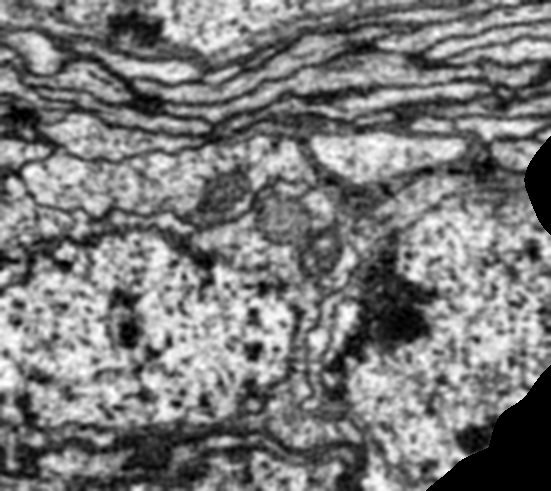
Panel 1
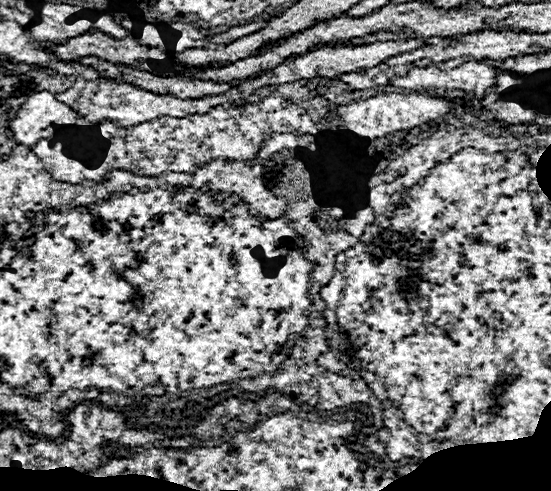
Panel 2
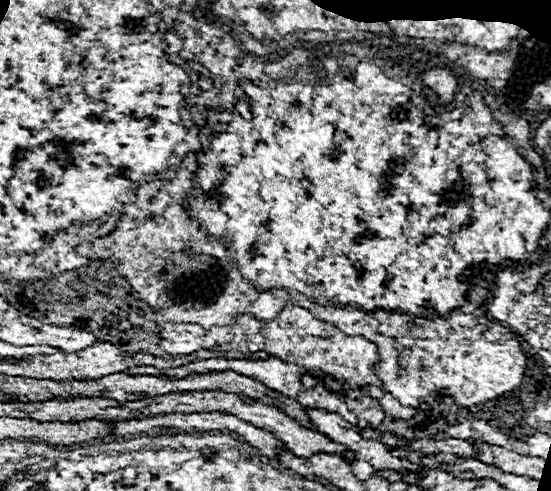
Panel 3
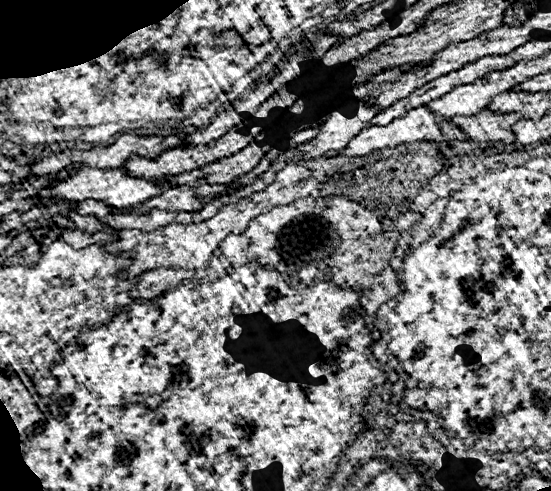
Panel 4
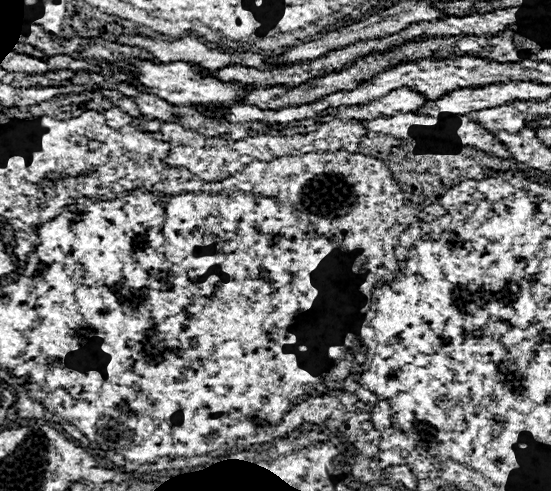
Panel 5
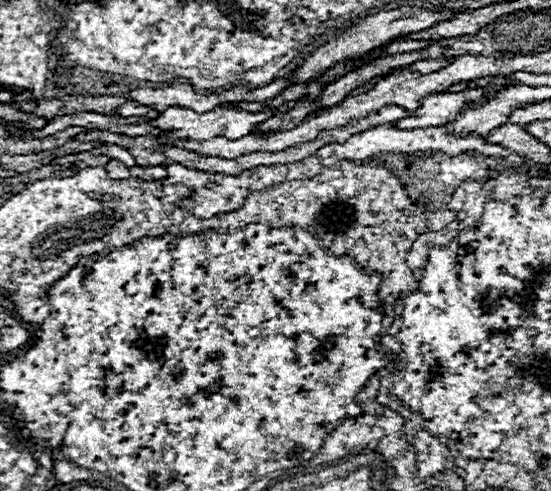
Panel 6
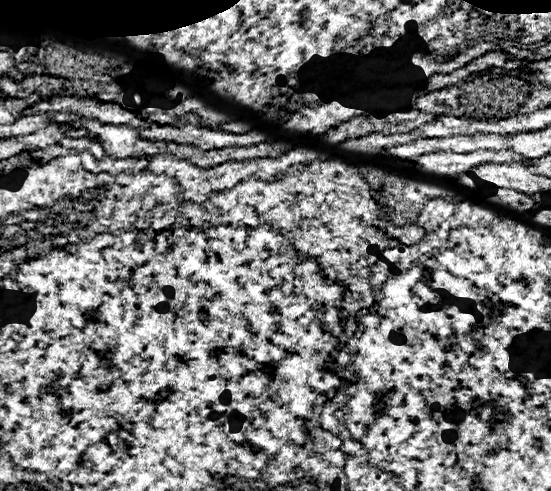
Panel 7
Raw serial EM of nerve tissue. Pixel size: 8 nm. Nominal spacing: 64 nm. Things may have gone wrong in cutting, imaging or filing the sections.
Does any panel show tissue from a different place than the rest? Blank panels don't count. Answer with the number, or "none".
none

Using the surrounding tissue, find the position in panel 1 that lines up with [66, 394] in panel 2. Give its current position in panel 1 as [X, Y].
[45, 434]

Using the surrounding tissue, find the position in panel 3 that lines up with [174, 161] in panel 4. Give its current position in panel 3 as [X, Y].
[266, 420]

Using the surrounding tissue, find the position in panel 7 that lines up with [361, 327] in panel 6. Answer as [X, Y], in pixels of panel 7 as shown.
[315, 344]

